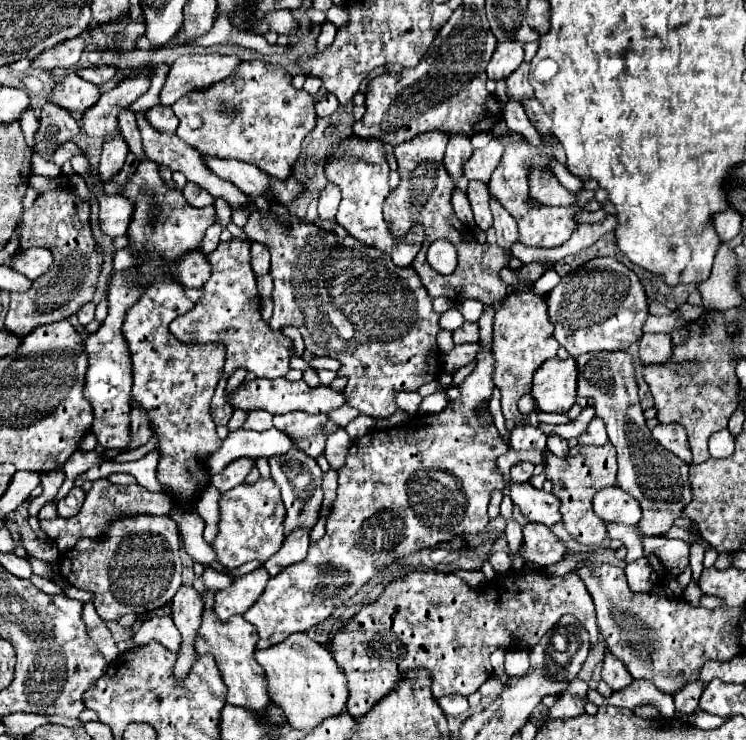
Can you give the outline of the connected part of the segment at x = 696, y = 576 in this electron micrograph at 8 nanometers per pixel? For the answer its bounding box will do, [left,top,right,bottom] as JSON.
[690,543,704,583]

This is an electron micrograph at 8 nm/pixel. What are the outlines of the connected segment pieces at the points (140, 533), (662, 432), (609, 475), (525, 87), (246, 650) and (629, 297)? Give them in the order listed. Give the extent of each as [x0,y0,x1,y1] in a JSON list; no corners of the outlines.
[[58,515,182,621],[652,425,690,465],[546,443,616,545],[506,63,534,101],[196,591,270,715],[546,257,648,357]]

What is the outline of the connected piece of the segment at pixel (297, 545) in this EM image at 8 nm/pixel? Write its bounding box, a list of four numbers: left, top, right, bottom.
[262,533,308,577]

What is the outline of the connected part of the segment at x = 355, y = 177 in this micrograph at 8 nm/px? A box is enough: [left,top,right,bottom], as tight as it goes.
[326,135,424,267]

